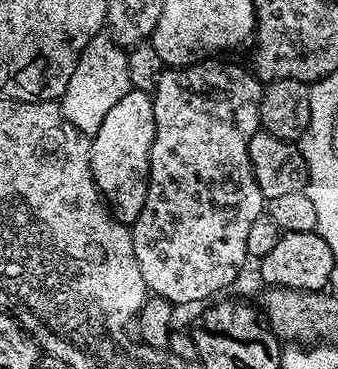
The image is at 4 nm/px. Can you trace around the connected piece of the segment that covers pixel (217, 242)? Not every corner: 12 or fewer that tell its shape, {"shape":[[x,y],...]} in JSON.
{"shape":[[165,69],[130,230],[174,305],[224,293],[266,211],[248,152],[264,87]]}

